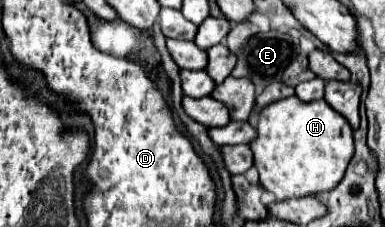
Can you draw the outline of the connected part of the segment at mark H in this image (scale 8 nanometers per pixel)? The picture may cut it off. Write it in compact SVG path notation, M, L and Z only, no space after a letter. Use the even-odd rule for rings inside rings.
M296 95L278 99L276 103L270 103L260 111L256 133L258 133L256 139L252 139L250 143L250 149L254 153L254 167L260 173L260 185L266 191L272 191L278 201L316 195L320 191L328 191L336 187L354 153L354 139L352 139L352 129L348 121L332 107L328 107L324 99L310 101L310 103L300 101Z

